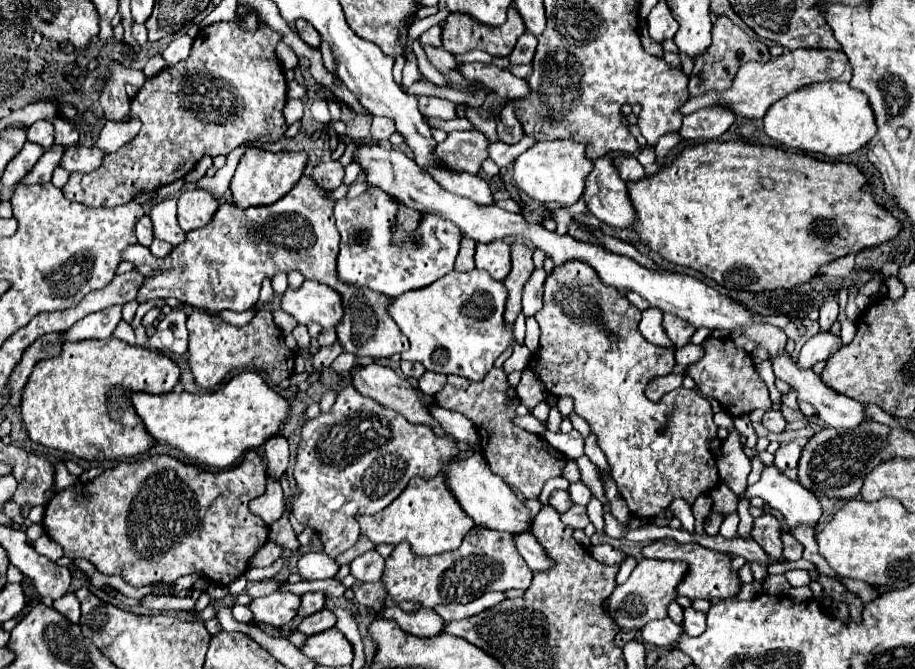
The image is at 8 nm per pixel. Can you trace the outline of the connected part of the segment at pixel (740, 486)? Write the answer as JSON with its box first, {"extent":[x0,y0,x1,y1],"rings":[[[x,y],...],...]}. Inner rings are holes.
{"extent":[717,429,751,495],"rings":[[[731,429],[723,445],[723,455],[717,459],[719,475],[725,485],[731,487],[735,495],[741,495],[747,489],[747,475],[751,471],[751,459],[743,453],[739,443],[739,431]]]}

